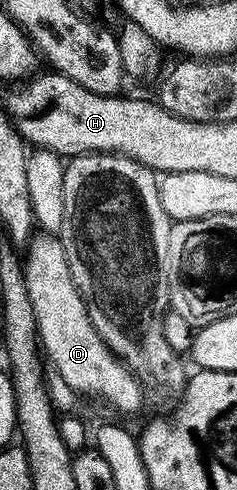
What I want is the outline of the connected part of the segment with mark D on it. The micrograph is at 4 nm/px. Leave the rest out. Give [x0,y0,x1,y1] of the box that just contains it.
[25,235,145,413]

